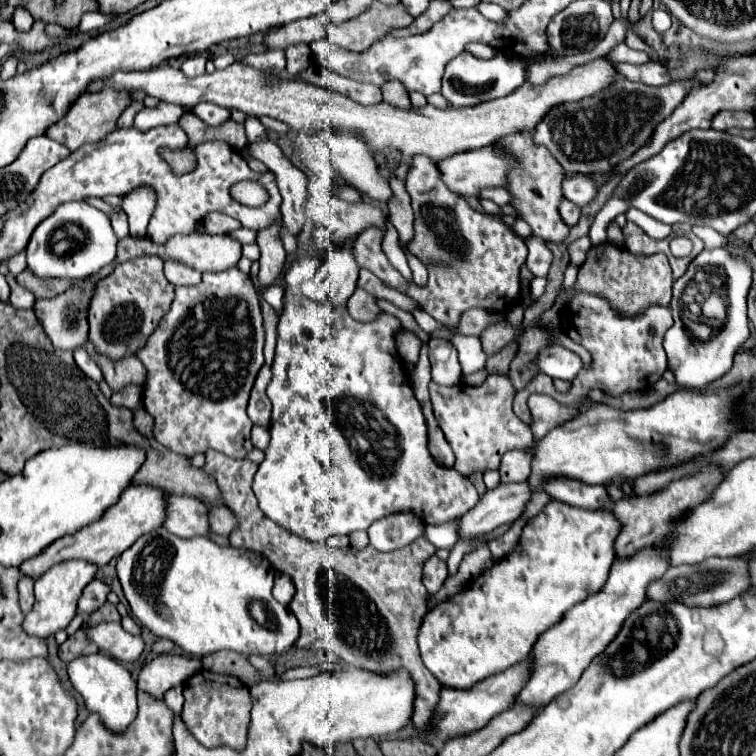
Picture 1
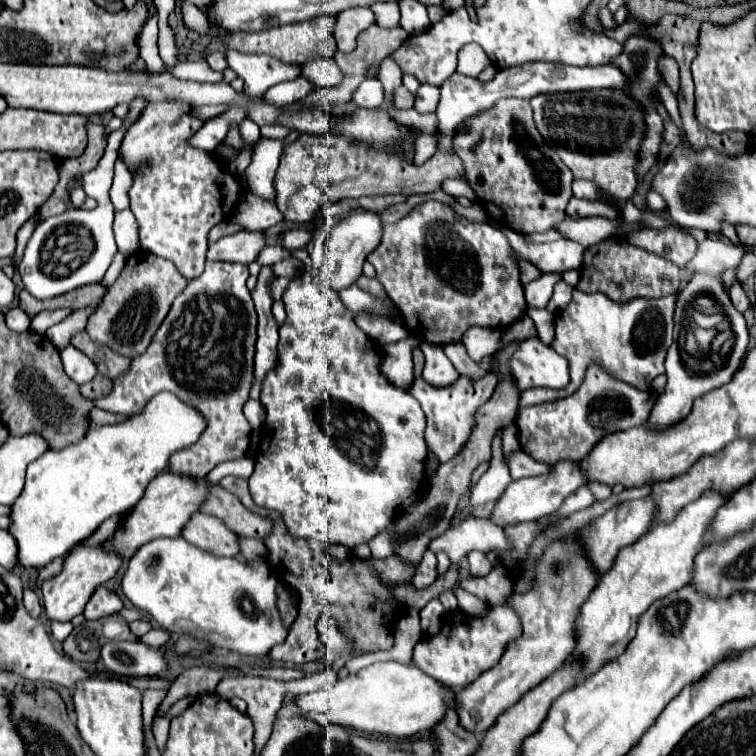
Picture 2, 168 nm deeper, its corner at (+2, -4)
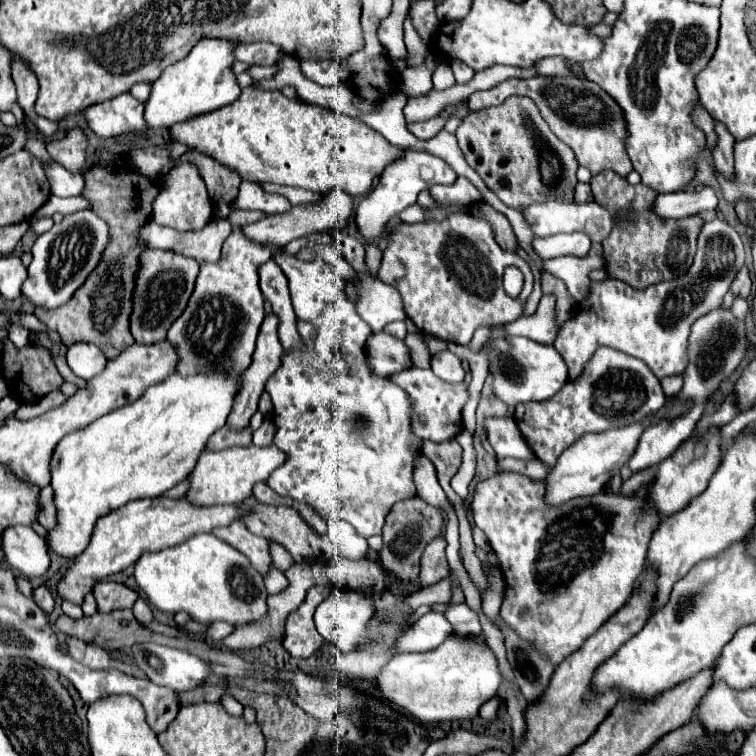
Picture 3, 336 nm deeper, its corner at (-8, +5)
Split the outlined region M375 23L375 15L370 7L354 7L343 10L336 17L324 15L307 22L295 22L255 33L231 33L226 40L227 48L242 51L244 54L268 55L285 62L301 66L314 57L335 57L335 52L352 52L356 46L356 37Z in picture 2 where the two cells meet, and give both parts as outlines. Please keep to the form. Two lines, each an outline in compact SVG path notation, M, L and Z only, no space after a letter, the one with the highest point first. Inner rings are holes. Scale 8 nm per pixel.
M354 7L336 15L335 42L342 53L352 52L356 46L356 37L375 23L375 15L370 7Z
M324 15L307 22L285 24L255 33L231 33L226 40L226 46L242 51L244 54L268 55L280 60L280 62L285 62L285 64L301 66L314 57L335 57L335 52L337 52L334 34L335 22L334 16Z

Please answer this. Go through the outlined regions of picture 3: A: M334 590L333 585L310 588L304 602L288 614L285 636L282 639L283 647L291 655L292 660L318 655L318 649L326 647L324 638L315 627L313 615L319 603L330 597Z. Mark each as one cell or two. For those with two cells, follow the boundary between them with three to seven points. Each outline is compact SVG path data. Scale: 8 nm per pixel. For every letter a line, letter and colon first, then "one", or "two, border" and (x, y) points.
A: one

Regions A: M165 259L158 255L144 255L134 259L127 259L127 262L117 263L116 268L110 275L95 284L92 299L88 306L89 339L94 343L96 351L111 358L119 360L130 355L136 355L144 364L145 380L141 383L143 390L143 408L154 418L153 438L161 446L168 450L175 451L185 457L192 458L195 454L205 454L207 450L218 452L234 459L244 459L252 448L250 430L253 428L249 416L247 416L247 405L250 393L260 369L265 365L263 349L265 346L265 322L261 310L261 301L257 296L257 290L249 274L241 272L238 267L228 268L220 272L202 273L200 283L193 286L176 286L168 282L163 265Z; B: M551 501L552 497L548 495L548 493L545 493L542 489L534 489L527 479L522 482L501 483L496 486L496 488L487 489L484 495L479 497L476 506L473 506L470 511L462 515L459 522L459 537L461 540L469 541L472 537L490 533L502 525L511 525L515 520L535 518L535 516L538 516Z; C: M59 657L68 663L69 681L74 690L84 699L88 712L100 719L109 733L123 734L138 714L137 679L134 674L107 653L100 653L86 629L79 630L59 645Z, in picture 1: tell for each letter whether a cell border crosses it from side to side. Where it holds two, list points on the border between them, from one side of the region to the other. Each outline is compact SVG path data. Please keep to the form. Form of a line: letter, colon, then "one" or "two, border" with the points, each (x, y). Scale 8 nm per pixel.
A: two, border (175, 287), (170, 307), (145, 343), (134, 354)
B: two, border (534, 489), (533, 495), (520, 516), (521, 518)
C: two, border (97, 650), (93, 653), (76, 657), (68, 663)

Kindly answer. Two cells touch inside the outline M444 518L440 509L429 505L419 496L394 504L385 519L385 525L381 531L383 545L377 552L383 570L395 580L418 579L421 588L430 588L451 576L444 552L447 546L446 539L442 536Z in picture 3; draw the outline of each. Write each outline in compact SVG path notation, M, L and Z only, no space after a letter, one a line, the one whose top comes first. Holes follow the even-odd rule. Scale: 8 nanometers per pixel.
M419 496L394 504L385 519L385 525L381 531L383 545L377 552L383 570L387 571L395 580L417 580L420 571L420 558L424 548L434 538L442 535L444 518L440 509L429 505Z
M441 535L430 541L424 548L420 558L418 578L421 588L430 588L451 576L450 566L444 552L446 546L446 539Z

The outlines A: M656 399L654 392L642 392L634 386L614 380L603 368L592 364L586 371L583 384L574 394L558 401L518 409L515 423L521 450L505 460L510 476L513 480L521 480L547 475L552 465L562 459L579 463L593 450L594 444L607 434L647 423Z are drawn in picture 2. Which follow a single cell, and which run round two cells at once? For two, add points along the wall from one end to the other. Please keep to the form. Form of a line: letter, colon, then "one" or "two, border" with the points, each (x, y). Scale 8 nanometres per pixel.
A: two, border (521, 450), (524, 450), (533, 459), (547, 463), (550, 467)

